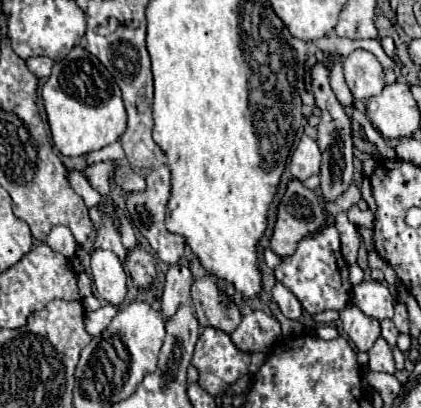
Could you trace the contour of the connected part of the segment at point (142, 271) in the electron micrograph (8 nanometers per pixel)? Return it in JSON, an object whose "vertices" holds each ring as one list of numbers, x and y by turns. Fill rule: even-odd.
{"vertices":[[140,246,130,250,126,256,126,264,136,288,146,288,152,284,156,276,156,266,154,266,154,258,146,250,142,250]]}

